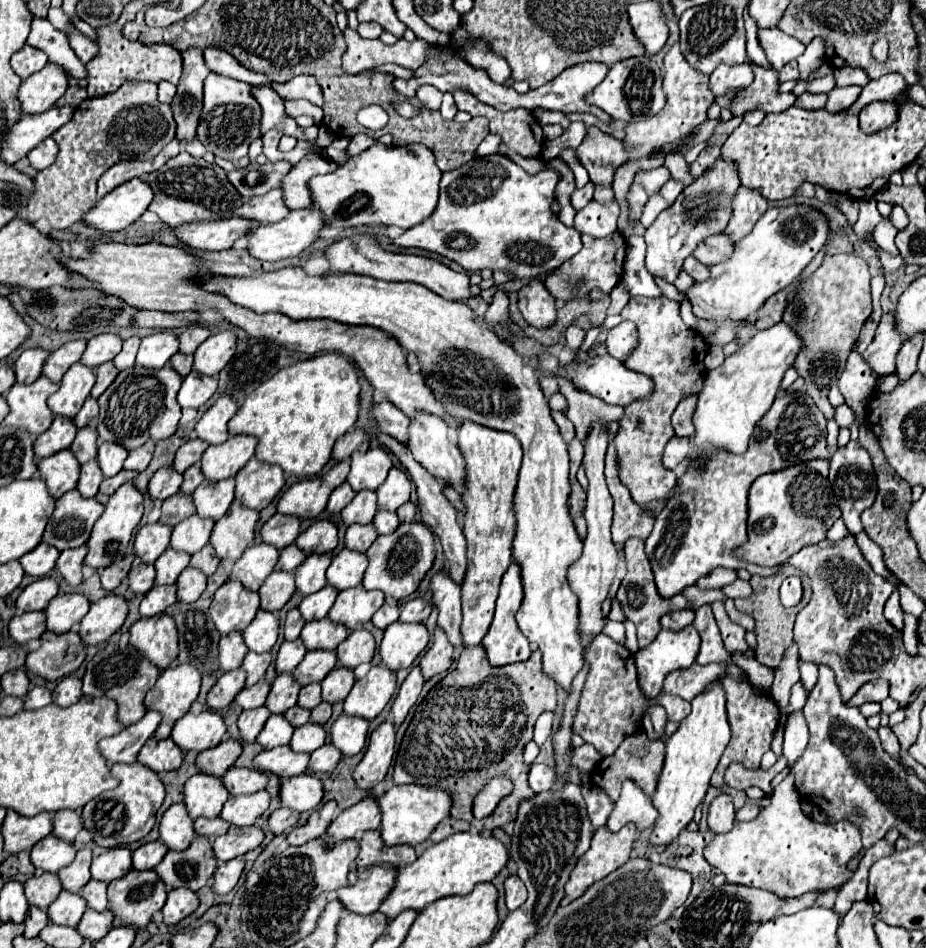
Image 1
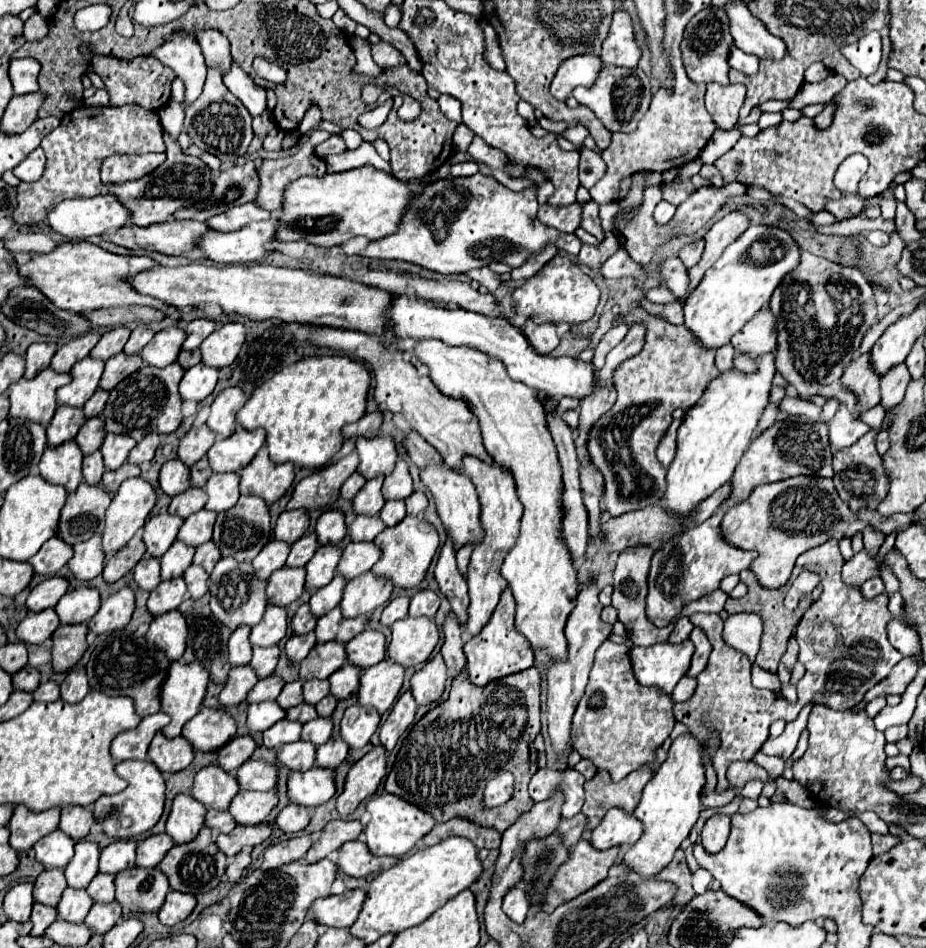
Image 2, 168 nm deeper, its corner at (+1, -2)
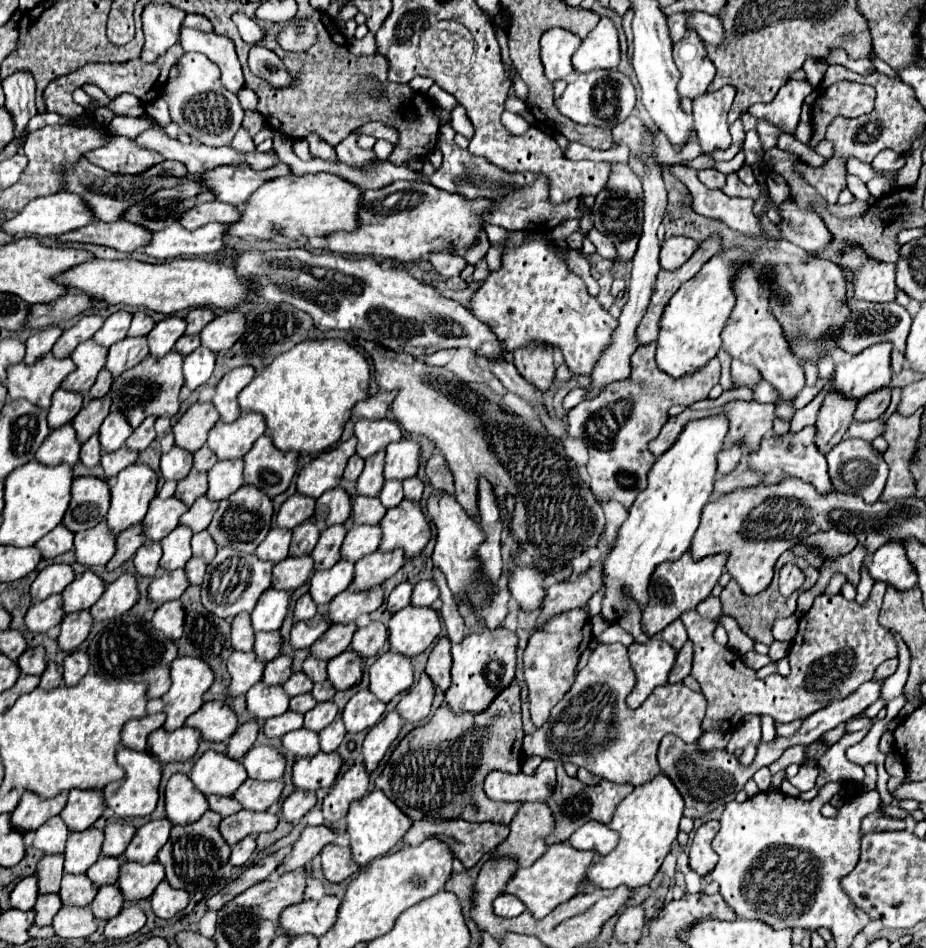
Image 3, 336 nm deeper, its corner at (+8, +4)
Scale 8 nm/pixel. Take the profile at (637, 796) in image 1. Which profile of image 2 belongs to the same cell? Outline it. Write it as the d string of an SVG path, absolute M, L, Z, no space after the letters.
M609 810L603 822L591 832L589 842L597 850L607 850L613 846L635 844L641 832L643 832L643 826L635 822L635 816L623 814L623 810Z

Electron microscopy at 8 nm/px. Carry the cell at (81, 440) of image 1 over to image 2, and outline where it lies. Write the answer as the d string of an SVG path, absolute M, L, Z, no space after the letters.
M95 416L95 418L87 418L87 422L81 426L75 440L77 440L81 452L85 456L89 456L101 448L103 438L105 438L105 420L101 416Z

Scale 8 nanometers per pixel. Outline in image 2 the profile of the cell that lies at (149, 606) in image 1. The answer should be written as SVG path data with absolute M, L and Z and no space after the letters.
M173 578L173 580L165 580L157 586L157 590L151 592L147 608L153 616L165 614L169 610L175 610L181 602L183 596L187 594L187 586L183 582L183 578Z

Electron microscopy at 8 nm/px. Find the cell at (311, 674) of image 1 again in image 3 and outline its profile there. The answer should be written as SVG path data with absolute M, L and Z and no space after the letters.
M332 624L328 632L324 632L324 636L316 640L316 644L312 644L310 656L322 658L322 660L330 660L338 656L340 652L344 652L350 646L350 640L356 628L358 628L356 624Z

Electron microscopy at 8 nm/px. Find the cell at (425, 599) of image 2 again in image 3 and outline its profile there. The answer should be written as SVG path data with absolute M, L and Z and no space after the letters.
M422 580L414 586L410 604L412 606L432 606L432 602L438 598L438 586L434 580Z

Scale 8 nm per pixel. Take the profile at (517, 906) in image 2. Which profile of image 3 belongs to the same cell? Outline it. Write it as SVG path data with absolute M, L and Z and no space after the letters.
M500 894L494 900L494 914L502 916L502 918L514 918L518 914L522 914L526 910L526 906L516 900L516 896L508 896L508 894Z

